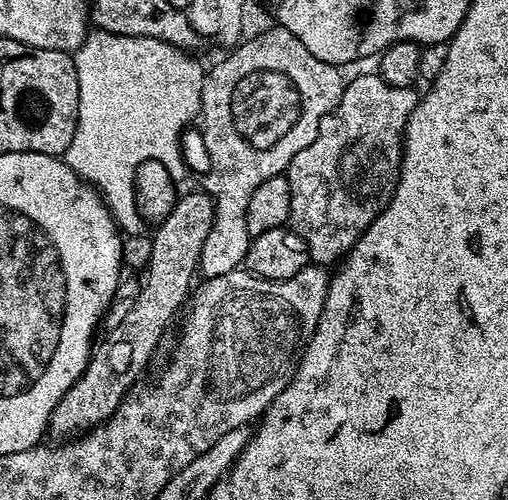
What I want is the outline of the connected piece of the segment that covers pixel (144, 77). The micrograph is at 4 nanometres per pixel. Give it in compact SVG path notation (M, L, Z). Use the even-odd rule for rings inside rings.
M101 30L91 31L78 51L73 53L80 102L76 130L64 159L75 174L97 188L114 216L114 223L127 237L136 238L143 233L144 219L138 212L134 182L137 168L144 162L155 160L162 163L174 178L180 178L186 172L186 164L182 161L182 131L193 120L195 123L199 119L204 79L204 68L190 56L193 55L189 51L160 38L121 36Z

